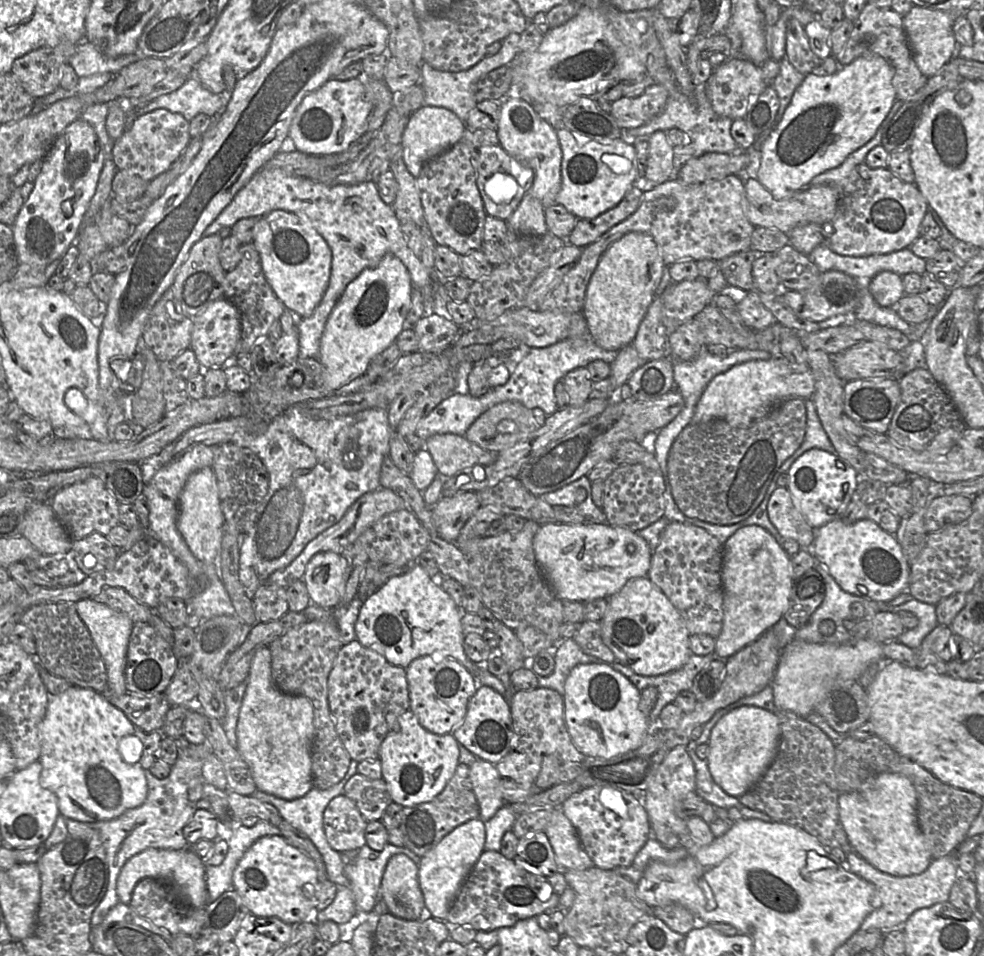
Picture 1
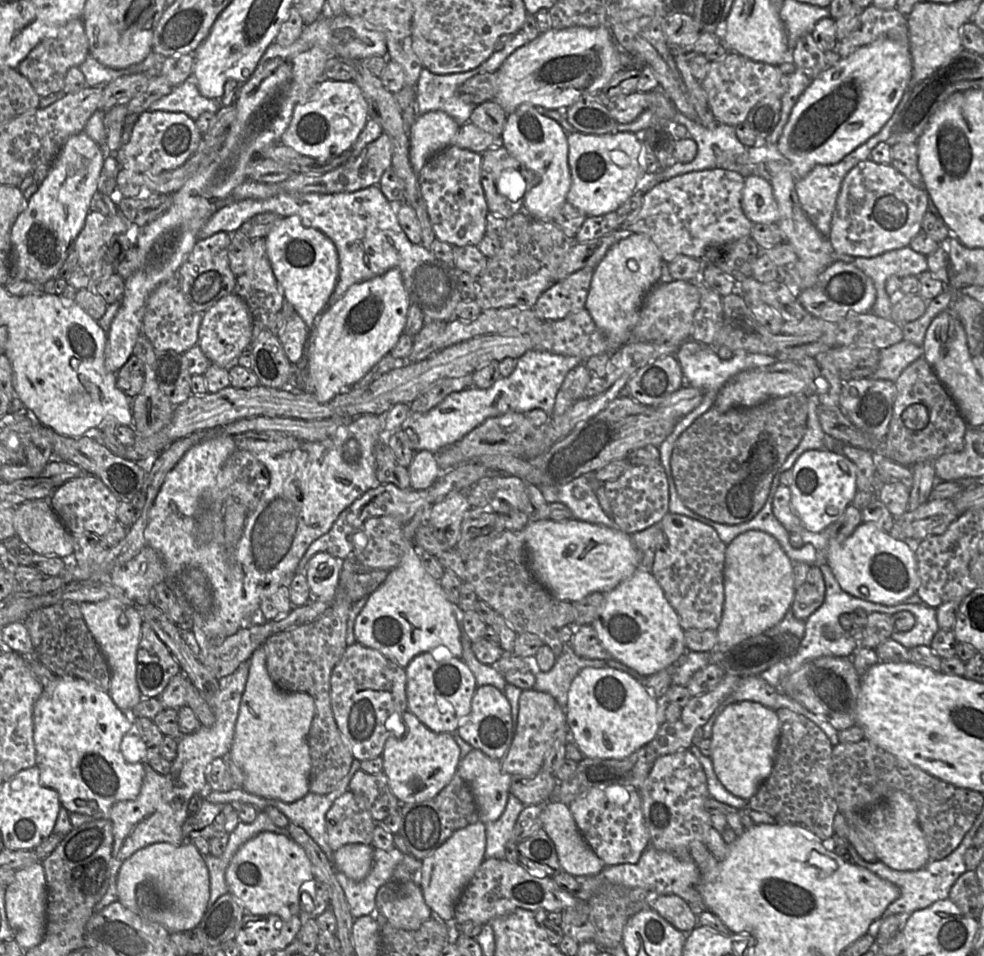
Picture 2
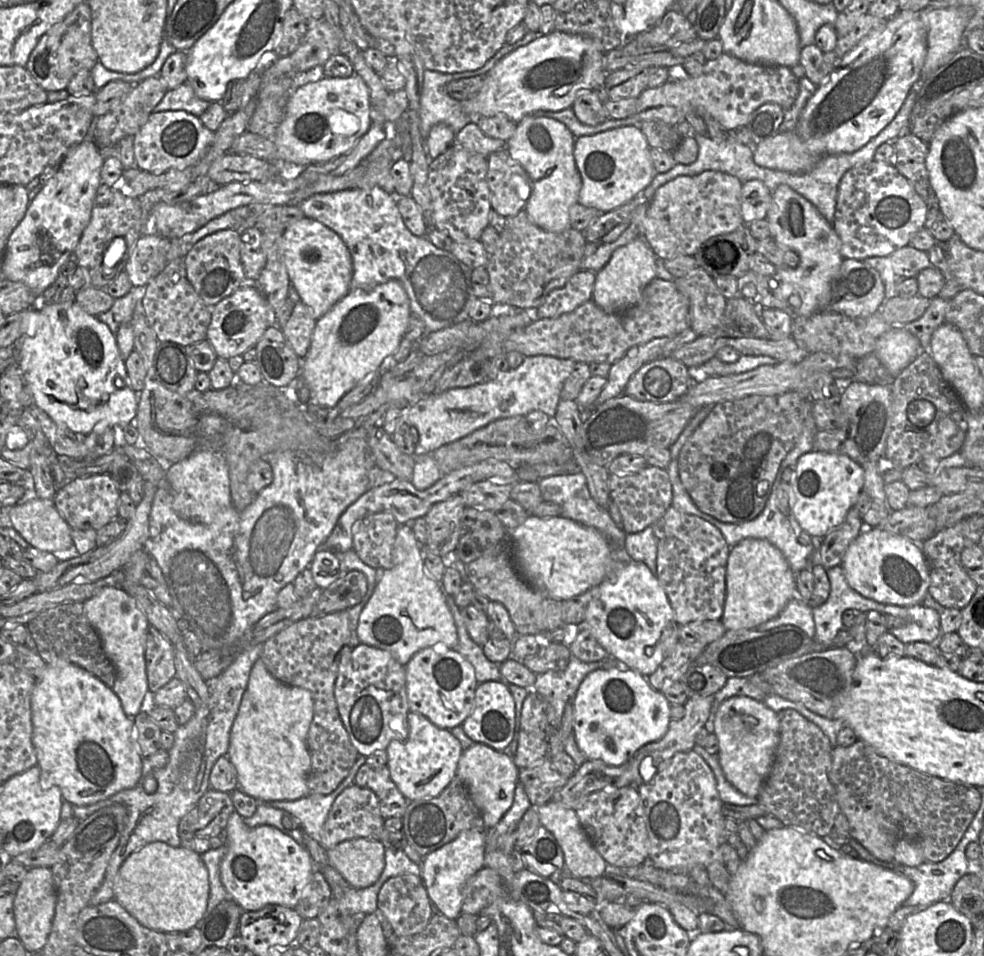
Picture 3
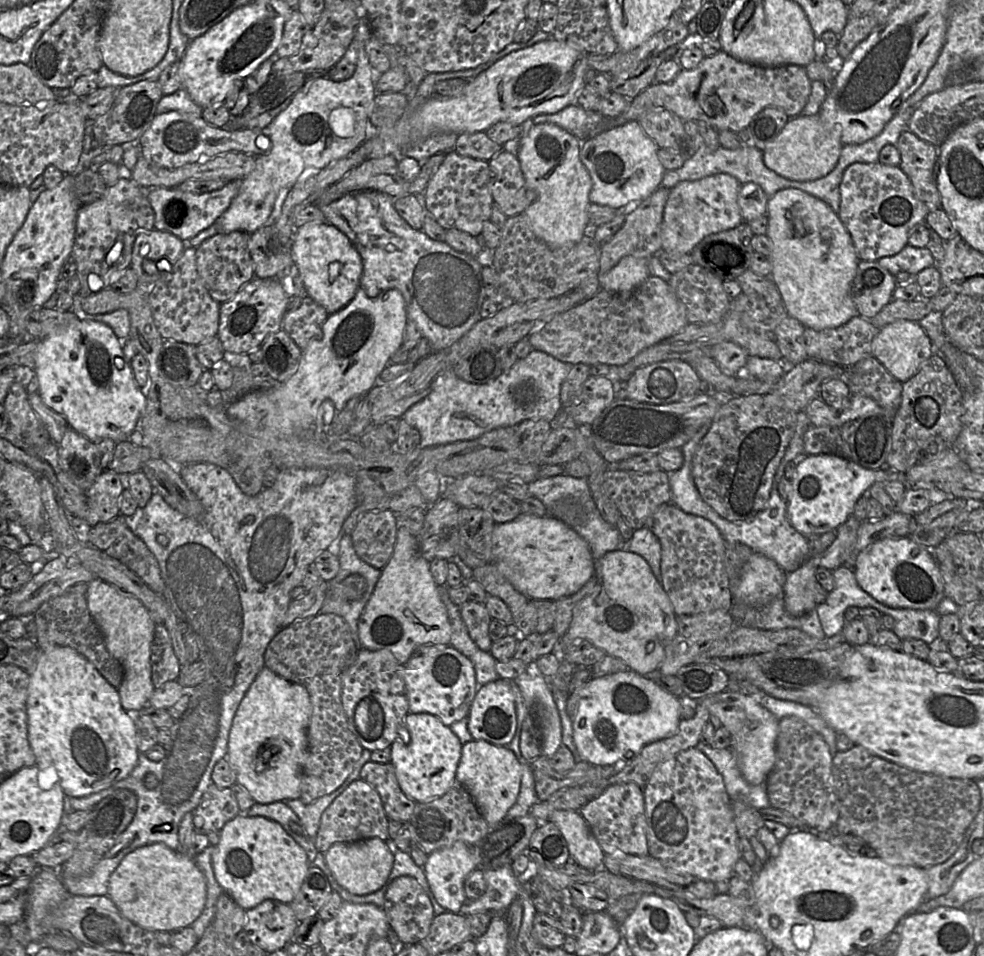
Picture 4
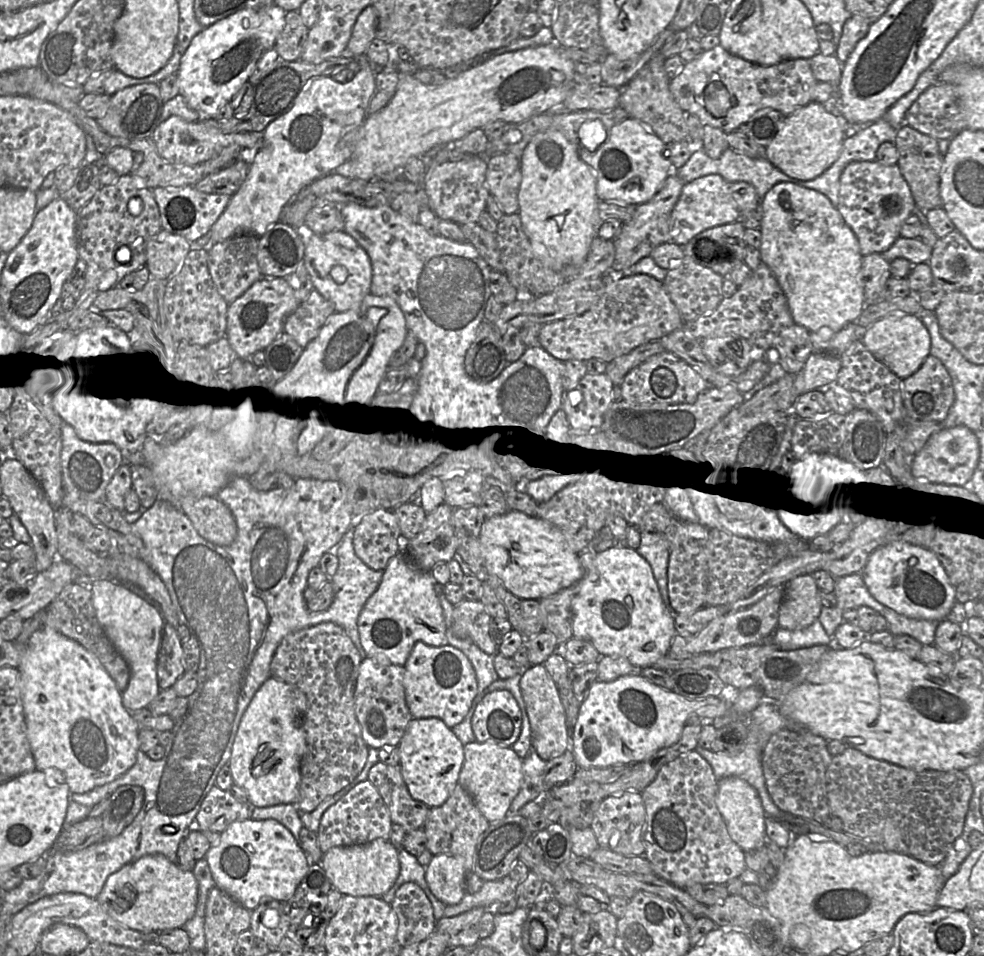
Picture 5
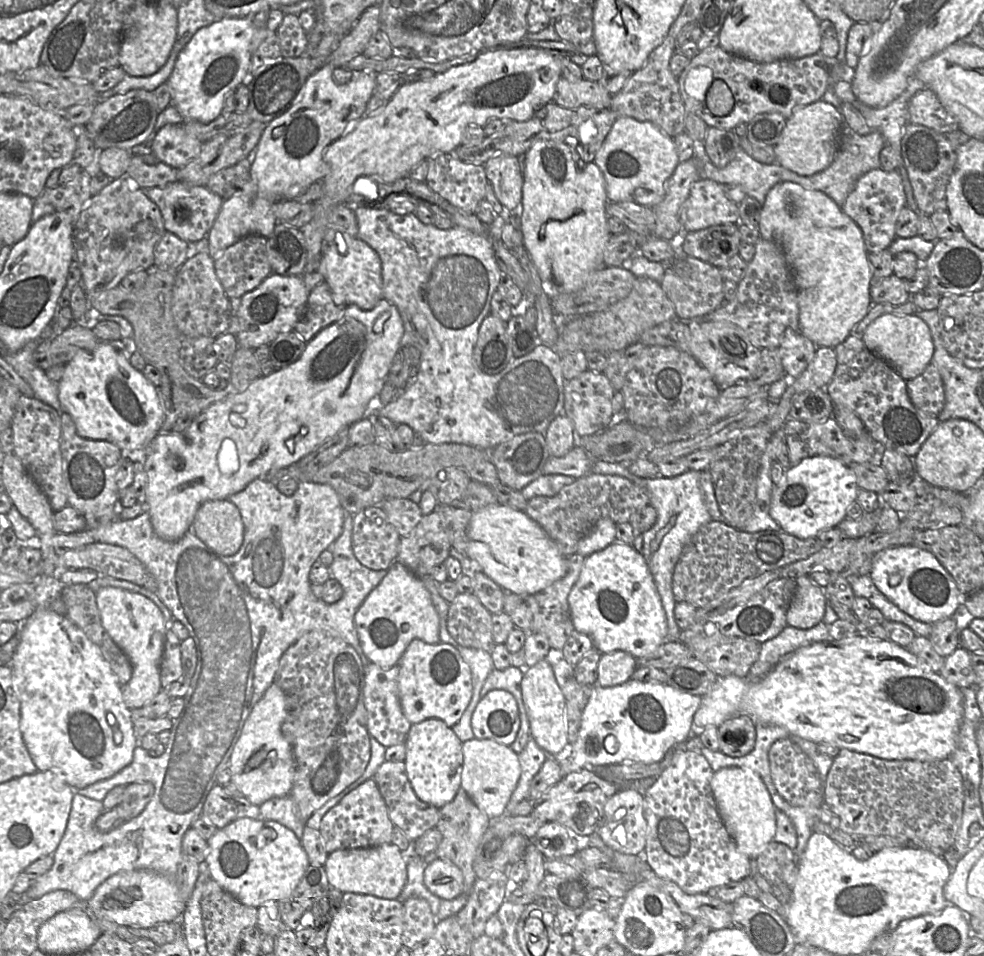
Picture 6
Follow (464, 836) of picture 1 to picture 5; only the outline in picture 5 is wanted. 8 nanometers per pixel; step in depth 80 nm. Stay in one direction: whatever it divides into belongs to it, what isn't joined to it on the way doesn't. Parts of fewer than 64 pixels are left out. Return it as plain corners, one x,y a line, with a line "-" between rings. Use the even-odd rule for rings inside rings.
437,854
425,868
425,879
434,896
442,903
456,905
466,893
467,872
463,859
450,854

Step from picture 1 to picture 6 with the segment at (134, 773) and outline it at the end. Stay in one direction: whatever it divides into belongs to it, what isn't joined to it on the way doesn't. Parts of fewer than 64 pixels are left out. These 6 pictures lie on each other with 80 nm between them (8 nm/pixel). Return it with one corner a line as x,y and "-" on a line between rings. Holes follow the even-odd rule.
53,574
41,575
33,583
36,584
38,606
20,625
20,643
10,662
15,692
21,706
20,728
38,770
52,770
73,789
82,789
110,778
127,767
133,760
138,739
118,677
104,659
100,648
66,616
50,609
50,602
61,596
65,584
54,578

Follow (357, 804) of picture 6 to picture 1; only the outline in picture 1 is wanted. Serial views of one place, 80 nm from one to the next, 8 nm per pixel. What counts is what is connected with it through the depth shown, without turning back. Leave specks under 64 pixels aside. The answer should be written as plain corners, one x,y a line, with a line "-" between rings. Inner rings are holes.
341,794
327,805
323,815
326,838
333,849
343,853
366,844
367,821
353,800

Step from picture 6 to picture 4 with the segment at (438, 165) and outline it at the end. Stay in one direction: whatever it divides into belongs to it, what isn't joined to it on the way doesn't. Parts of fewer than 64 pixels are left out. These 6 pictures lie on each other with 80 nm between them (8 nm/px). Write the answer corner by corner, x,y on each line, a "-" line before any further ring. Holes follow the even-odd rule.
455,150
441,153
446,153
445,159
424,191
425,209
445,230
457,229
477,237
484,222
490,219
494,205
490,192
489,161
462,156

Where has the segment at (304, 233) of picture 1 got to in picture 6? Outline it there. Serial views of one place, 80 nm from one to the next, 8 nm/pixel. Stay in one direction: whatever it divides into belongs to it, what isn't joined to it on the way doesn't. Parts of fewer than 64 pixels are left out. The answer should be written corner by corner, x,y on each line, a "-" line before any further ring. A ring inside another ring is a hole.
347,234
342,235
345,245
338,245
335,241
334,243
326,243
322,248
321,272
324,276
324,281
329,285
336,305
344,307
355,304
363,310
370,310
383,298
381,259
377,252
363,240

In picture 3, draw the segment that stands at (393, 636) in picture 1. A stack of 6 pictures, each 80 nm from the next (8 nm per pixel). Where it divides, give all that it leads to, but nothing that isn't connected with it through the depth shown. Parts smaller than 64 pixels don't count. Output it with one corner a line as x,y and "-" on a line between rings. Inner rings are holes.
400,524
398,527
392,564
389,568
380,570
375,590
360,614
357,634
362,643
390,652
403,666
425,647
434,647
435,650
440,650
437,649
440,645
446,645
450,649
457,647
457,627
443,594
443,588
427,573
423,547
420,546
410,525

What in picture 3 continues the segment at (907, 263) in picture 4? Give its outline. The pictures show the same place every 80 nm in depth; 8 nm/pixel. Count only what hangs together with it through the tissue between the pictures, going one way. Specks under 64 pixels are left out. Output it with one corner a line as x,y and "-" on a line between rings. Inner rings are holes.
910,244
888,256
868,257
862,261
879,272
885,286
886,299
898,296
894,281
899,276
916,277
921,270
931,266
928,253
918,250

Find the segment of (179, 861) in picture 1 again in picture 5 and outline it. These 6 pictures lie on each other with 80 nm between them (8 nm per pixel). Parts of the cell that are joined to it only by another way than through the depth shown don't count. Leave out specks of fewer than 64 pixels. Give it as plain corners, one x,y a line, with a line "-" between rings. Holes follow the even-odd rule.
162,854
147,855
110,875
96,898
103,910
122,925
141,933
184,927
198,903
198,882
193,871
181,869

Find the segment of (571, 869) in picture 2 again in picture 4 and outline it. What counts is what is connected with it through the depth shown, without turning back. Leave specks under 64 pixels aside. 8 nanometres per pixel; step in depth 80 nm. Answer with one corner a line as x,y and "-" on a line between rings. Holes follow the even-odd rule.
537,801
530,809
538,823
554,823
564,836
570,859
580,867
595,871
603,867
604,852
579,811
555,810

